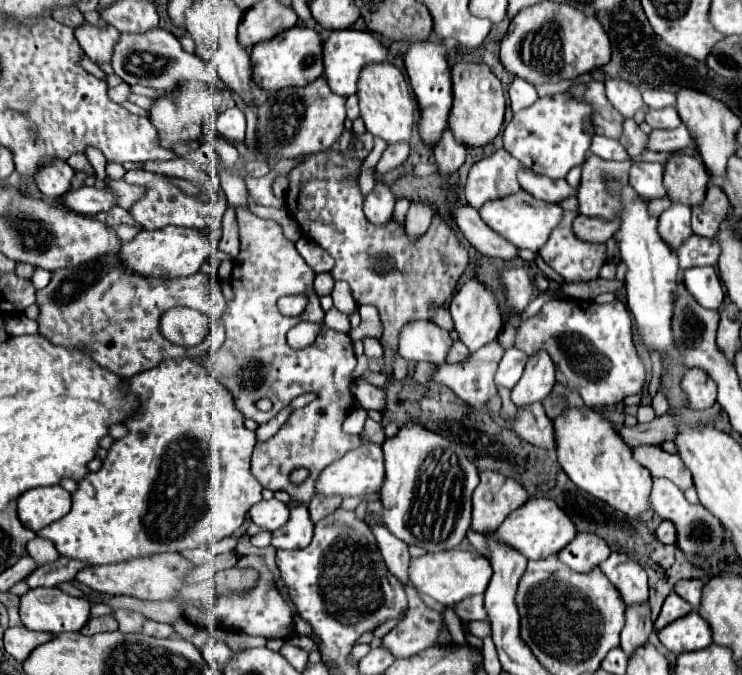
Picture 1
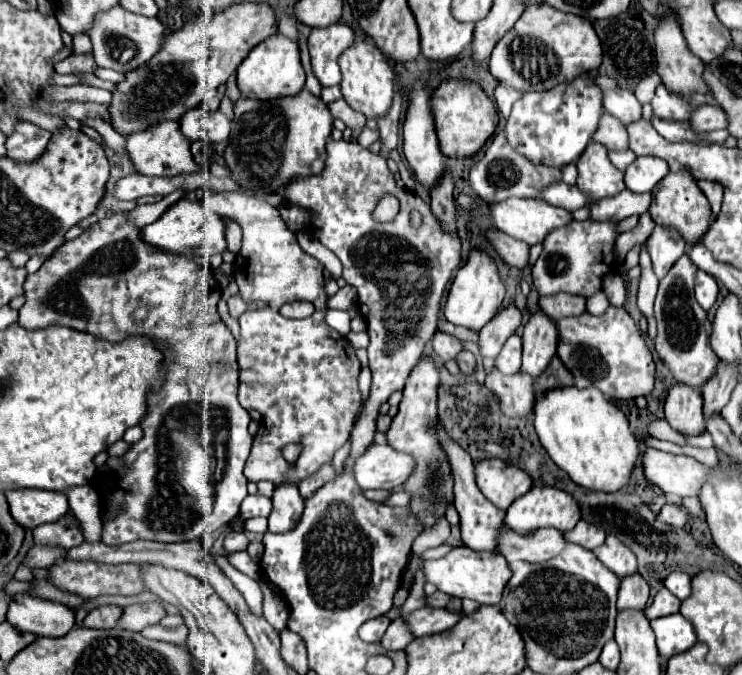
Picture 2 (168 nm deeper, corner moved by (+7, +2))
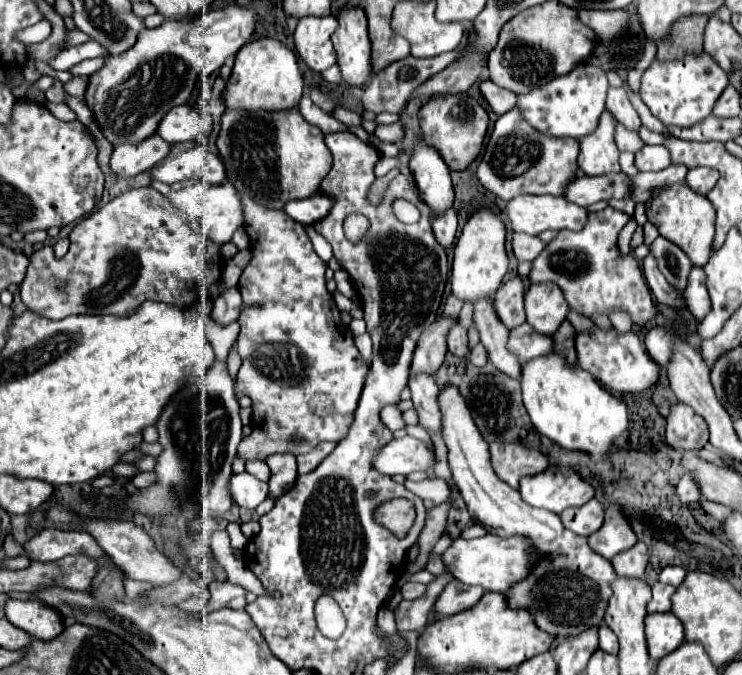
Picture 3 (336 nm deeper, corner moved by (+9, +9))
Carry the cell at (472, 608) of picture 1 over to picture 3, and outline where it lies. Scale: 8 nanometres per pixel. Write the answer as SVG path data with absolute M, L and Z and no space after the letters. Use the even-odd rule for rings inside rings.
M406 582L402 588L400 588L404 600L416 600L420 596L426 594L426 586L424 584L418 584L418 582Z

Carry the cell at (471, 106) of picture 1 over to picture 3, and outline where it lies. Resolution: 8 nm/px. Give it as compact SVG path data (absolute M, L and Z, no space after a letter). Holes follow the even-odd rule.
M466 94L458 96L432 96L418 112L420 118L420 130L424 134L424 140L438 148L440 156L448 164L450 170L464 170L468 164L480 154L484 136L488 130L488 112L482 108L482 104L474 98L468 98Z

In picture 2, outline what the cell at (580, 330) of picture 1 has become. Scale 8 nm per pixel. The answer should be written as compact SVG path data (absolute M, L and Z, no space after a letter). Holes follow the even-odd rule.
M608 307L600 317L582 313L580 317L568 317L558 321L560 343L558 357L570 369L576 379L576 387L596 387L608 399L636 399L648 395L654 389L656 365L634 319L624 307Z

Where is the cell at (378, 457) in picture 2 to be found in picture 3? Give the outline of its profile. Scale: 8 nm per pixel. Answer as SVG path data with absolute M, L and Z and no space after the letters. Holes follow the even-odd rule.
M404 436L400 440L390 440L386 446L374 454L374 468L386 476L402 474L408 476L410 472L426 470L436 464L434 454L416 438Z

